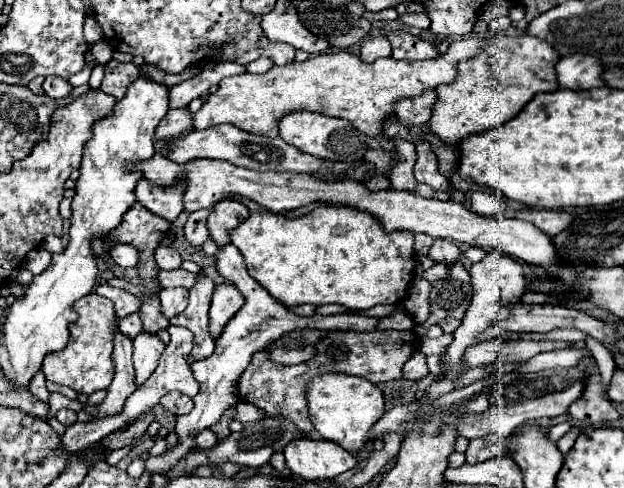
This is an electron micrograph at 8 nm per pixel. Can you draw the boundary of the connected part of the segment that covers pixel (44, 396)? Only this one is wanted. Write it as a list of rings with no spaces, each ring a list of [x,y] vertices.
[[[42,371],[36,373],[35,376],[32,378],[29,389],[35,396],[41,399],[41,401],[49,403],[50,393],[47,390],[46,378]]]

